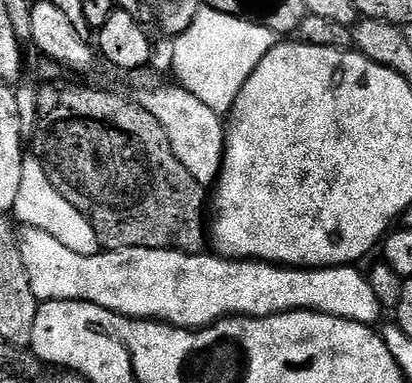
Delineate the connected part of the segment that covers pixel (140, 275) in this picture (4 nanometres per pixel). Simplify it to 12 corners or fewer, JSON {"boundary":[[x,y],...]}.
{"boundary":[[17,232],[39,301],[211,327],[319,311],[374,325],[366,275]]}

